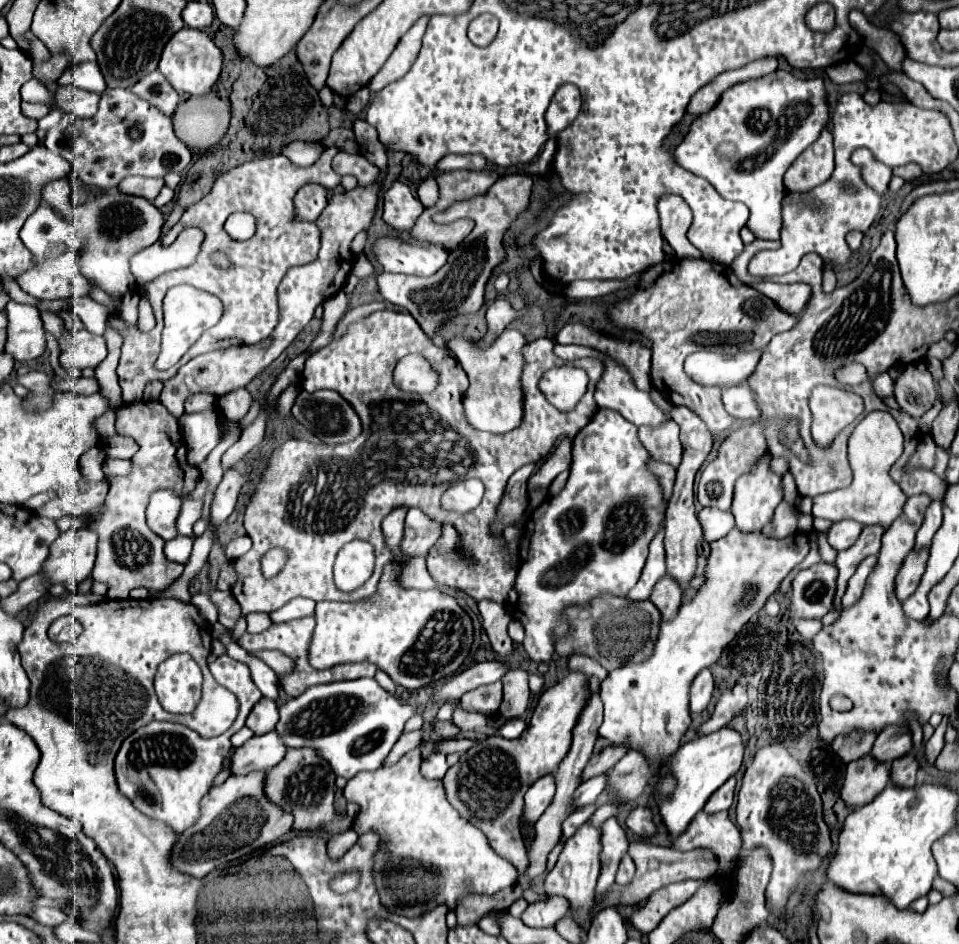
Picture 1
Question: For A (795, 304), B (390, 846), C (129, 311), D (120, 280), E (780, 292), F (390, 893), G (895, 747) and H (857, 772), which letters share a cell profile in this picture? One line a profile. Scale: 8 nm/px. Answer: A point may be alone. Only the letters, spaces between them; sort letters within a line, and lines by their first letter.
A E
B F
C
D
G
H

